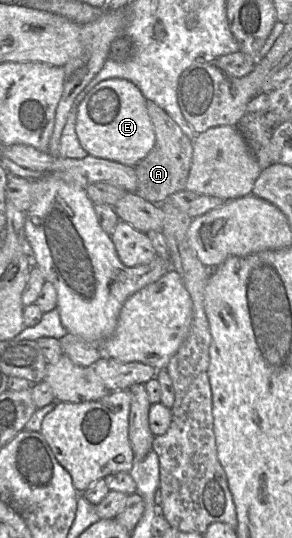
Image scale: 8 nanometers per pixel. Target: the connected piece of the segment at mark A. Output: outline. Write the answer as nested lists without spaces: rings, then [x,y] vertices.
[[[147,101],[147,110],[156,142],[151,152],[135,166],[138,178],[136,193],[149,202],[162,204],[169,195],[185,189],[192,163],[193,144],[169,114],[155,102]]]

